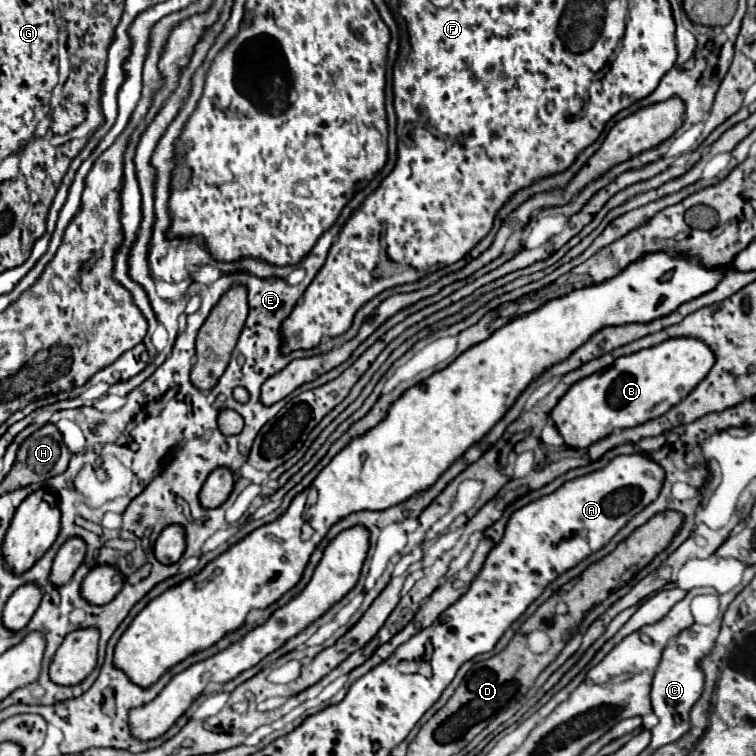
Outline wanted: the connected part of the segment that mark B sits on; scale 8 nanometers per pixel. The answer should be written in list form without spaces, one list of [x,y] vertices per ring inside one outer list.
[[[668,339],[656,347],[624,355],[606,371],[594,373],[570,387],[552,409],[552,421],[564,443],[572,449],[586,449],[614,429],[638,427],[656,419],[686,399],[714,365],[714,353],[698,339]]]

